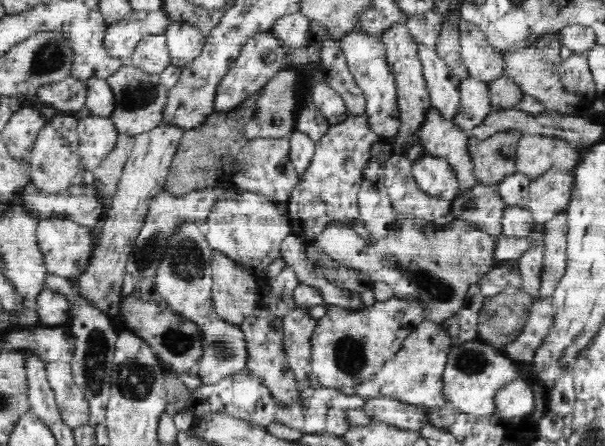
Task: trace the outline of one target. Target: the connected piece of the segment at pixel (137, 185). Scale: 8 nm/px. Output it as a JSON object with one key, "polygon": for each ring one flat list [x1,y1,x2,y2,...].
{"polygon":[[163,119,151,130,133,137,134,148,125,163,122,177,111,202,111,209,103,228,103,238,101,242,96,242,87,272,81,278,77,278,79,291,112,316,118,312,123,297,122,282,130,252,145,224,151,199,159,195,168,183,172,162,179,151,185,132,185,125]]}

